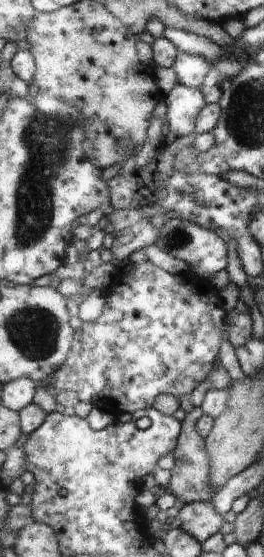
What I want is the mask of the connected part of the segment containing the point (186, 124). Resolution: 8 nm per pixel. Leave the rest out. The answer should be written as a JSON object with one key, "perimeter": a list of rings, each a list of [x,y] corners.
{"perimeter":[[[175,85],[175,89],[165,95],[167,101],[167,123],[177,137],[191,135],[195,131],[195,121],[201,109],[207,105],[199,89],[187,85]]]}

